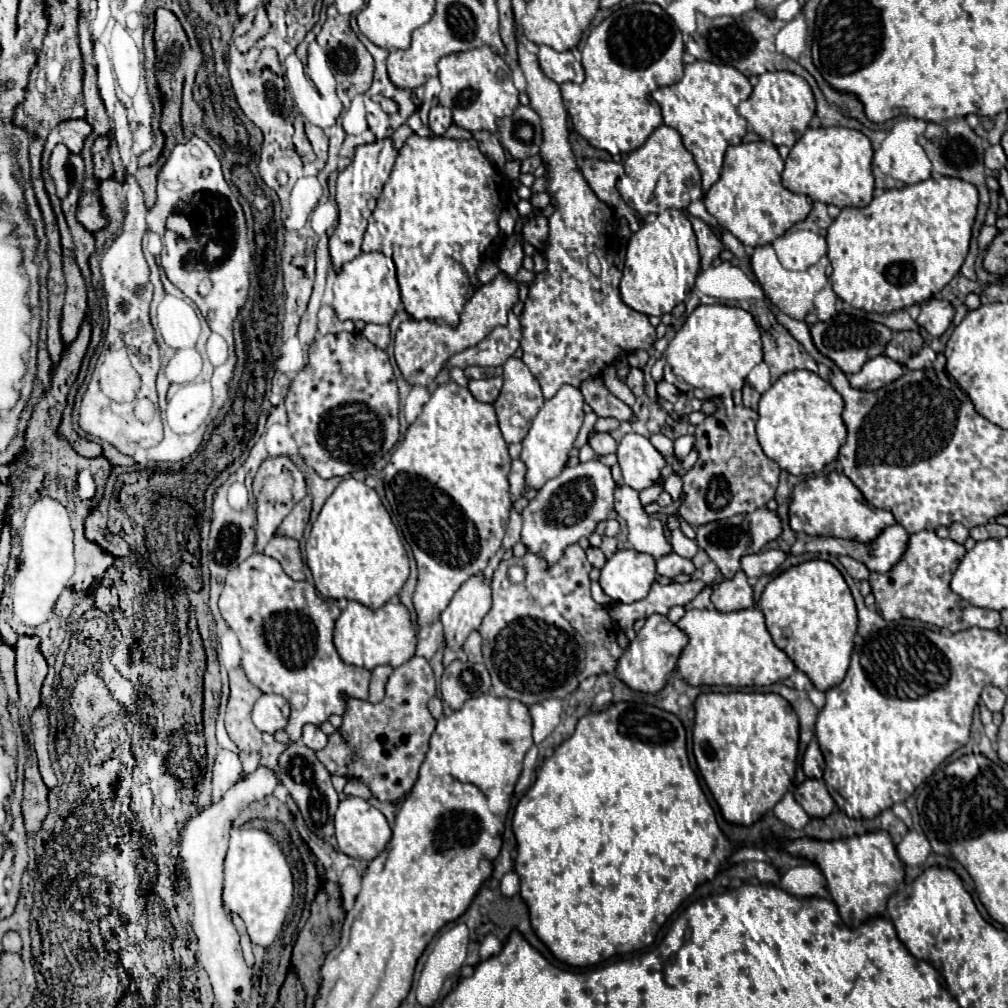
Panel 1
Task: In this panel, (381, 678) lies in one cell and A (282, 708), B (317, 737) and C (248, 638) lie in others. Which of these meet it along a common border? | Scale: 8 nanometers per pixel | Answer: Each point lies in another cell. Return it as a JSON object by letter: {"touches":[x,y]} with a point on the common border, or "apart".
{"A":"apart","B":"apart","C":{"touches":[369,684]}}

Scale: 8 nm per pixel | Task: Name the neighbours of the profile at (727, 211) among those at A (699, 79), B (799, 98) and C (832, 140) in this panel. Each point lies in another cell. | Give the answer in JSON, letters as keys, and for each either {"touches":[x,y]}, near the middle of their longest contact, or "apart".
{"A":{"touches":[722,166]},"B":{"touches":[770,142]},"C":{"touches":[789,188]}}

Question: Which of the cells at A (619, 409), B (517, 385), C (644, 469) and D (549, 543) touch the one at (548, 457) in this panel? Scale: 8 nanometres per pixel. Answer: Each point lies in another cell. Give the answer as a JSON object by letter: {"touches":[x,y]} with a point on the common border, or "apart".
{"A":{"touches":[581,394]},"B":{"touches":[532,420]},"C":"apart","D":{"touches":[553,477]}}

